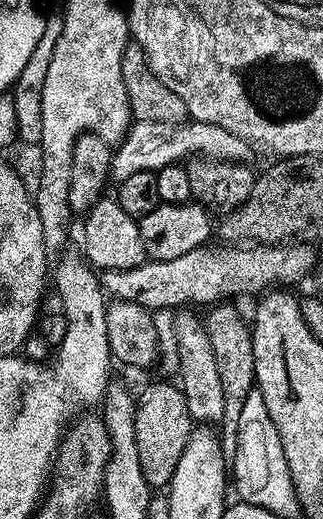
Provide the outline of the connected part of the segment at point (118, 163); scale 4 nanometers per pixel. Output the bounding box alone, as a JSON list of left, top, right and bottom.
[111,122,251,182]

